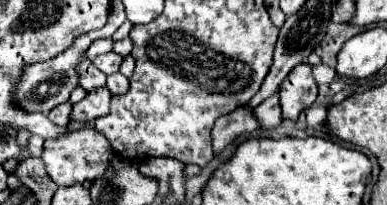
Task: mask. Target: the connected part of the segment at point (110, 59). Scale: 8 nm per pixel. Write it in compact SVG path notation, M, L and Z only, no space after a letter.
M115 52L101 54L101 56L97 56L97 58L93 60L93 64L95 64L101 72L105 72L105 74L115 74L115 72L119 72L121 62L123 62L123 56L119 56L119 54L115 54Z

